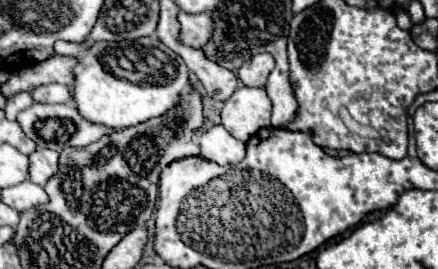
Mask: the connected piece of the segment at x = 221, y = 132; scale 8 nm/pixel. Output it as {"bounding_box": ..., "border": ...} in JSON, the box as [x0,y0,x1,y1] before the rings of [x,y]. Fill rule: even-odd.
{"bounding_box":[200,126,246,166],"border":[[[212,126],[200,136],[200,156],[218,166],[234,166],[246,156],[246,144],[238,142],[224,126]]]}

